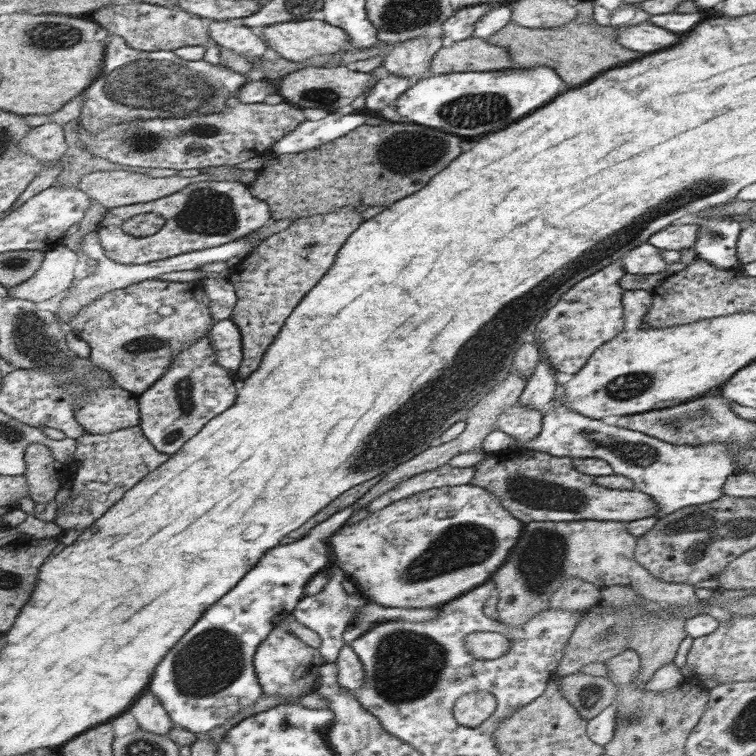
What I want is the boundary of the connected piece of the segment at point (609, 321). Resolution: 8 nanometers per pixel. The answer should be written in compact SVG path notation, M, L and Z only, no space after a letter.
M617 261L605 266L601 271L587 276L581 280L581 283L566 291L566 294L562 295L562 298L558 299L558 302L554 303L549 311L546 311L544 318L539 319L536 329L534 329L535 340L540 338L542 347L539 350L546 352L550 364L553 364L556 371L566 372L566 374L577 373L600 345L614 339L618 333L624 330L625 326L630 324L624 315L624 306L621 303L622 295L626 291L620 287L619 283L624 275L626 275L626 270L622 268L622 262Z

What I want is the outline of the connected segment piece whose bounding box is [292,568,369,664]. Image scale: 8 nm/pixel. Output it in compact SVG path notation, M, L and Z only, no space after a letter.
M332 568L330 570L330 582L320 594L305 597L294 607L292 616L300 624L314 631L322 640L320 647L320 656L326 658L326 663L334 663L338 658L338 652L346 644L343 633L350 622L360 611L360 607L366 605L369 601L364 596L355 592L354 594L346 594L342 588L342 570L340 568Z

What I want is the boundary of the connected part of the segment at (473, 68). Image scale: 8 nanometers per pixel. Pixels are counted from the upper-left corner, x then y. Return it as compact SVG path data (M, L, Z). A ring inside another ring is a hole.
M477 37L440 48L430 61L430 75L454 72L490 72L516 68L510 52Z

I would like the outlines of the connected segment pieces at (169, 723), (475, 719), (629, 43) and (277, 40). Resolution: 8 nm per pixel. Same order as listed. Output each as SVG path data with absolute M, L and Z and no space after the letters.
M149 690L137 699L130 710L135 715L140 727L144 730L150 730L154 734L169 735L175 726L166 706L162 704L158 695Z
M472 691L458 699L462 710L458 713L458 723L468 728L480 726L496 709L497 700L488 691Z
M648 21L618 30L620 30L620 34L616 36L618 44L622 44L624 48L630 48L630 50L636 50L636 52L644 52L644 54L668 48L678 42L676 34L672 34L664 28L652 26L652 24L648 24Z
M308 19L269 25L264 28L262 36L264 43L282 58L294 61L306 61L306 59L314 59L322 55L336 55L350 49L346 33L320 20Z

